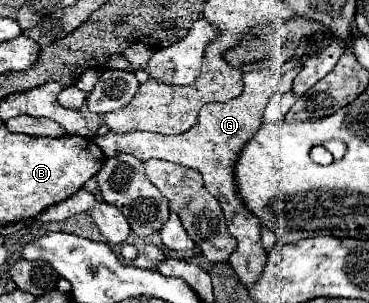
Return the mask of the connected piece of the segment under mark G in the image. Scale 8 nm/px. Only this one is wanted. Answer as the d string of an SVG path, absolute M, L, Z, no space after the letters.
M295 67L287 73L269 73L269 71L253 71L243 75L243 93L227 103L209 103L203 105L199 111L197 123L185 131L183 135L159 135L159 133L145 133L145 131L129 131L129 133L107 133L93 137L93 143L99 145L99 149L105 153L105 157L115 157L119 153L131 153L139 161L147 161L151 157L173 161L185 167L191 167L201 173L207 191L219 201L229 233L237 239L237 247L233 249L229 257L229 265L233 267L237 279L243 287L255 285L255 281L261 277L261 271L267 261L267 253L261 247L261 225L259 219L251 215L251 211L241 203L235 177L233 177L233 165L243 149L243 145L251 139L255 129L263 123L263 109L273 93L279 91L291 91L295 75L301 71L301 67Z

